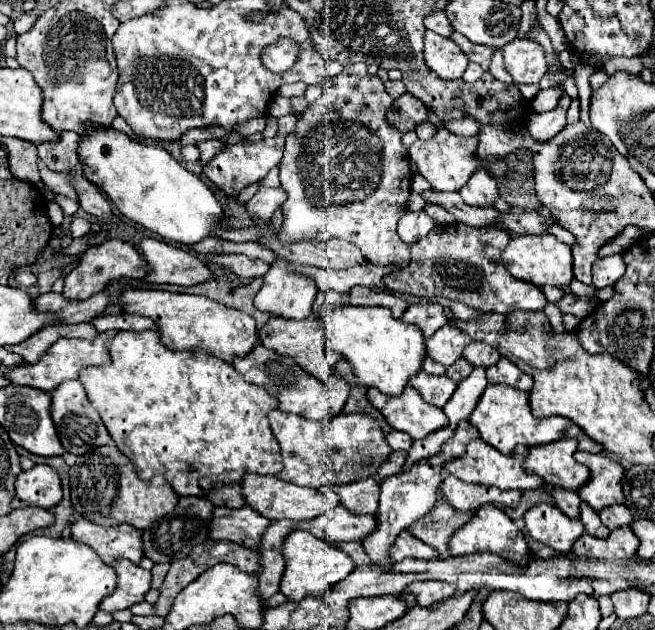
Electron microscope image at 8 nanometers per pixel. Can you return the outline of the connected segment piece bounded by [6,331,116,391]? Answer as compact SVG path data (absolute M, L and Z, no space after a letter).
M108 331L108 333L100 333L96 339L92 341L86 341L86 339L58 339L44 355L38 363L34 365L20 365L20 367L14 367L14 369L8 369L6 371L6 377L14 383L14 385L28 385L28 387L38 387L42 391L52 391L56 389L56 385L60 385L62 381L66 379L76 379L80 375L80 371L84 367L90 367L90 365L108 365L112 359L110 359L110 353L108 353L108 347L106 347L106 341L110 337L114 337L116 333L114 331Z

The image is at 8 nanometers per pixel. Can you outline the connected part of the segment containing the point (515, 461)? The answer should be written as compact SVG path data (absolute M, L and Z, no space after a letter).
M476 439L476 441L470 441L468 443L468 449L466 449L466 455L464 457L458 457L458 459L452 459L444 465L444 469L466 481L466 483L476 483L476 485L488 485L488 487L498 487L502 491L506 489L538 489L544 485L544 479L542 477L534 477L534 475L528 475L522 467L522 459L518 457L512 457L512 455L502 455L496 447L488 445L486 441L482 439Z

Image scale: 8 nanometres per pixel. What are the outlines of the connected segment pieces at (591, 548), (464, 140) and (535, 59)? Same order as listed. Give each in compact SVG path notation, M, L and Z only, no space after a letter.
M630 527L616 529L608 535L608 539L596 539L590 533L578 537L572 545L572 553L576 557L595 558L599 560L626 560L636 556L639 539L630 531Z
M440 127L436 137L432 137L430 141L418 139L408 149L408 155L418 165L418 173L432 185L434 191L460 191L460 187L480 165L476 159L476 143L478 143L476 137L458 137L448 129Z
M514 39L502 51L514 83L538 83L548 71L544 49L532 39Z

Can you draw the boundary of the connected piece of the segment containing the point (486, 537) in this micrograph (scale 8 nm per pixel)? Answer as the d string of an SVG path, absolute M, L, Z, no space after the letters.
M484 505L478 509L478 513L472 517L472 521L456 531L449 541L450 556L460 556L475 552L491 552L502 558L524 566L532 557L532 549L528 547L524 533L514 525L514 521L494 505Z

